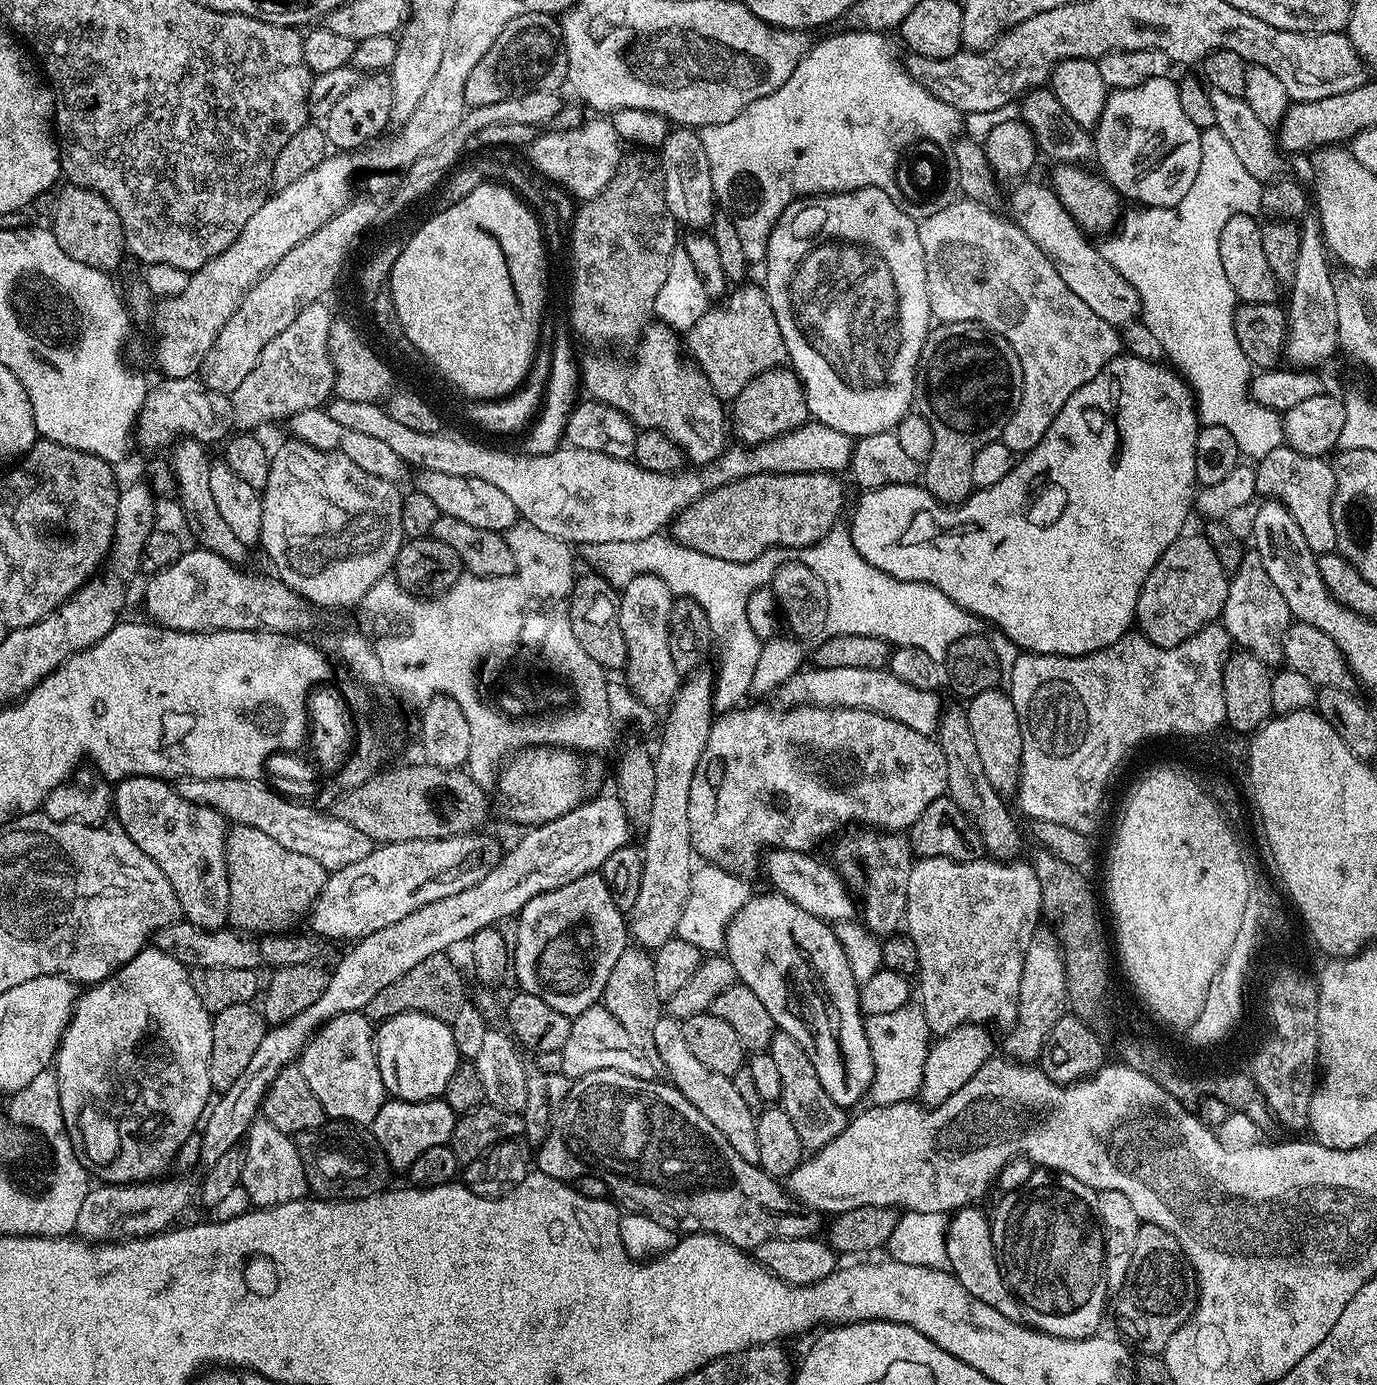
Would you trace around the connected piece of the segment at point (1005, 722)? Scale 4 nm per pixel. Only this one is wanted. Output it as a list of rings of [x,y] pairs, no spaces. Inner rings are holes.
[[[999,687],[979,692],[967,702],[966,713],[968,725],[974,738],[974,746],[978,746],[978,755],[982,757],[982,770],[986,770],[986,778],[990,786],[1001,797],[1015,797],[1020,786],[1020,763],[1022,762],[1022,730],[1018,722],[1018,714],[1014,710],[1014,702],[1007,691],[1000,692]]]

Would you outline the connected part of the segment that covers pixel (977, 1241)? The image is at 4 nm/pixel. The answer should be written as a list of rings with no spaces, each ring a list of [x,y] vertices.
[[[965,1206],[948,1220],[948,1238],[946,1240],[948,1268],[959,1284],[967,1292],[974,1294],[974,1298],[978,1298],[978,1302],[986,1302],[986,1306],[994,1306],[994,1310],[998,1310],[998,1314],[1002,1314],[1002,1318],[1019,1321],[1022,1305],[1008,1291],[1008,1285],[1004,1283],[1000,1264],[996,1260],[989,1217],[983,1216],[975,1208]]]

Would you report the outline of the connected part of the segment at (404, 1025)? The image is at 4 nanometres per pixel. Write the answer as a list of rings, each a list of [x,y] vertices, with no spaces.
[[[403,1012],[383,1021],[375,1029],[374,1043],[385,1093],[391,1094],[397,1100],[435,1100],[443,1097],[446,1082],[450,1082],[454,1070],[462,1064],[462,1055],[456,1047],[451,1027],[445,1021],[421,1012]]]

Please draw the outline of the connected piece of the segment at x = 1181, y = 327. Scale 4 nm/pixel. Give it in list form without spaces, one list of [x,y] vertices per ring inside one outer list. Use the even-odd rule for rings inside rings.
[[[1215,126],[1203,129],[1200,134],[1200,145],[1202,146],[1202,160],[1198,162],[1198,174],[1194,177],[1194,186],[1190,186],[1190,191],[1186,194],[1186,198],[1182,198],[1182,202],[1178,202],[1175,208],[1149,208],[1144,206],[1136,210],[1140,212],[1132,212],[1129,216],[1127,213],[1123,217],[1122,228],[1124,224],[1124,231],[1119,235],[1122,243],[1120,244],[1120,268],[1118,269],[1118,274],[1134,293],[1135,299],[1138,301],[1139,311],[1142,313],[1142,323],[1149,328],[1152,340],[1160,348],[1164,347],[1184,367],[1182,372],[1185,377],[1196,376],[1196,380],[1200,380],[1200,388],[1204,388],[1204,392],[1208,392],[1208,396],[1204,396],[1204,412],[1198,416],[1199,423],[1205,425],[1208,420],[1232,420],[1232,408],[1243,409],[1245,407],[1244,395],[1246,397],[1249,395],[1250,385],[1254,379],[1254,372],[1252,373],[1254,364],[1246,358],[1246,354],[1242,354],[1242,346],[1238,346],[1238,338],[1234,334],[1232,310],[1237,299],[1235,292],[1232,291],[1230,282],[1226,282],[1226,270],[1222,270],[1220,235],[1222,234],[1222,226],[1226,226],[1229,217],[1234,213],[1256,214],[1260,212],[1260,203],[1262,202],[1265,185],[1256,180],[1254,174],[1250,174],[1250,170],[1246,170],[1246,166],[1242,166],[1238,153],[1230,146],[1230,142],[1226,142],[1226,134],[1222,134],[1222,130]]]

